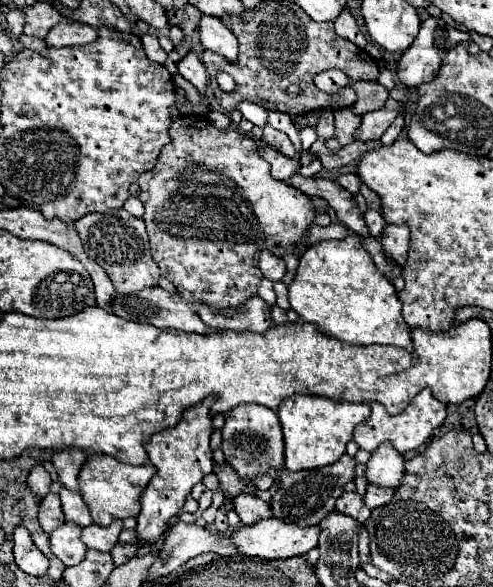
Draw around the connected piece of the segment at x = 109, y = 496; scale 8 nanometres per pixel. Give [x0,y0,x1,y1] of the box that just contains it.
[78,453,156,527]

